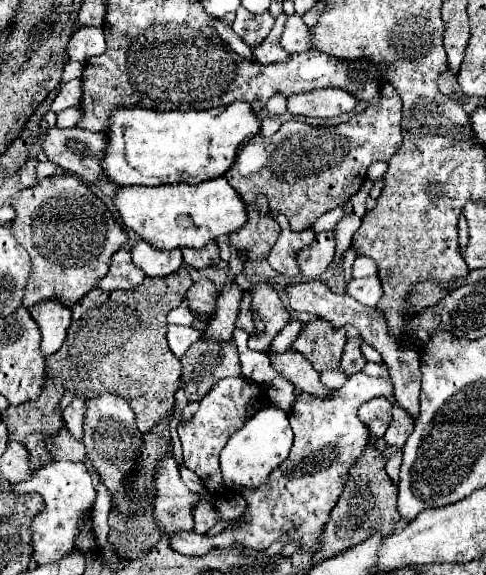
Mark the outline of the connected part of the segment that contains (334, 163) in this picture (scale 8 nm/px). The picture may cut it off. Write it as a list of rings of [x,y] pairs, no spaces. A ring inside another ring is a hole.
[[[385,82],[379,100],[347,122],[337,126],[311,126],[289,120],[269,138],[249,138],[239,148],[237,162],[225,174],[229,184],[249,206],[247,224],[231,234],[229,242],[235,250],[245,254],[249,262],[265,260],[281,234],[281,226],[271,214],[283,214],[293,232],[313,228],[319,216],[347,202],[363,186],[365,172],[373,162],[387,162],[397,152],[403,142],[401,132],[401,98],[395,88]],[[259,194],[267,198],[269,214],[257,210],[255,198]]]

